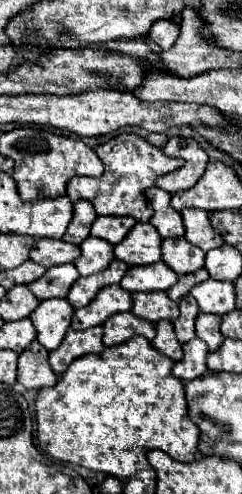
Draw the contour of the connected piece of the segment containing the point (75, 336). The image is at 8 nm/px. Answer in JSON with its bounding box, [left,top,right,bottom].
[50,326,104,376]

